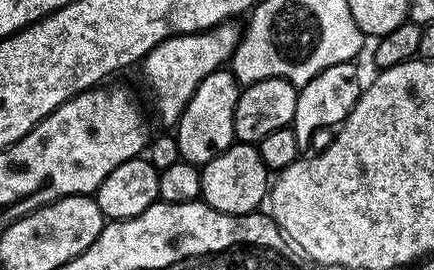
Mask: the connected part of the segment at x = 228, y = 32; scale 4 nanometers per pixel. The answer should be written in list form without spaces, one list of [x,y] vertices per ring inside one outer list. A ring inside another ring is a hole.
[[[237,22],[216,24],[214,28],[207,28],[204,32],[188,32],[182,36],[169,36],[159,42],[145,55],[140,65],[145,75],[145,84],[154,96],[153,108],[163,123],[176,125],[177,119],[183,114],[191,94],[207,78],[207,74],[218,71],[233,59],[233,51],[243,35],[242,25]],[[225,63],[225,64],[223,64]]]

